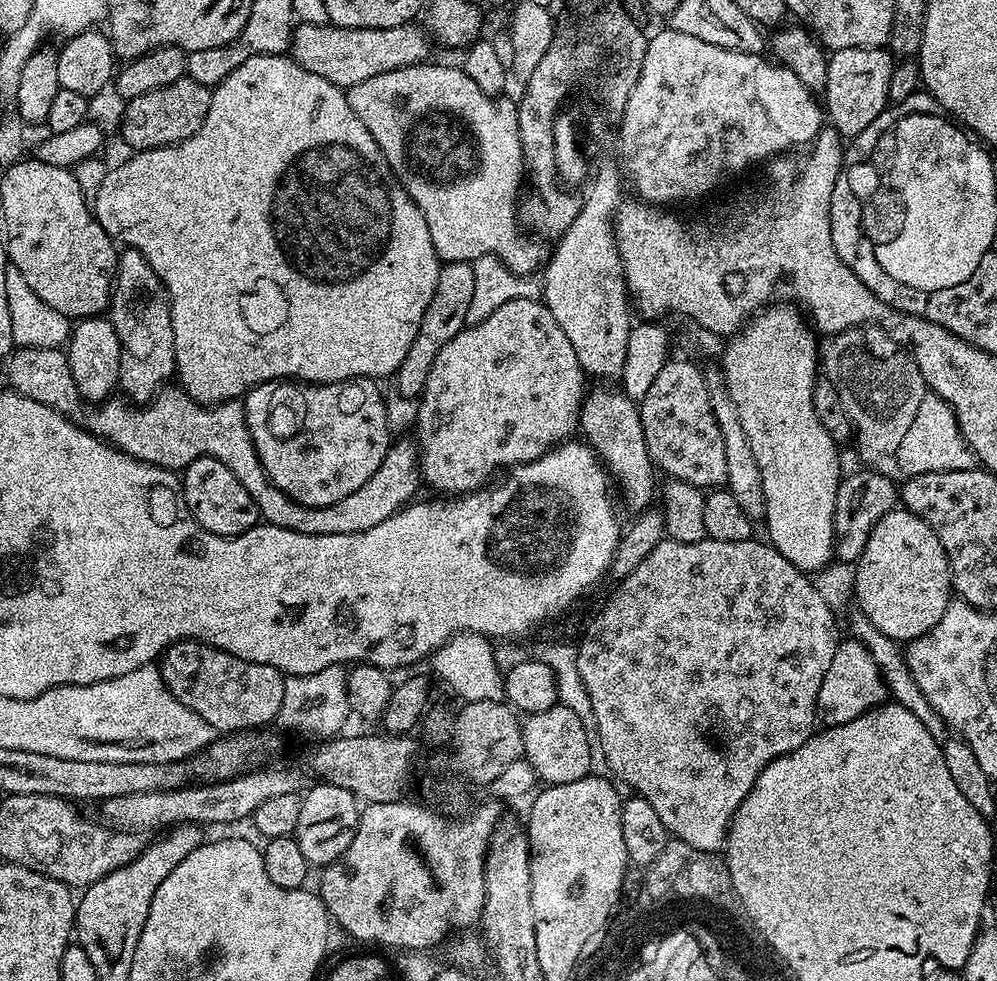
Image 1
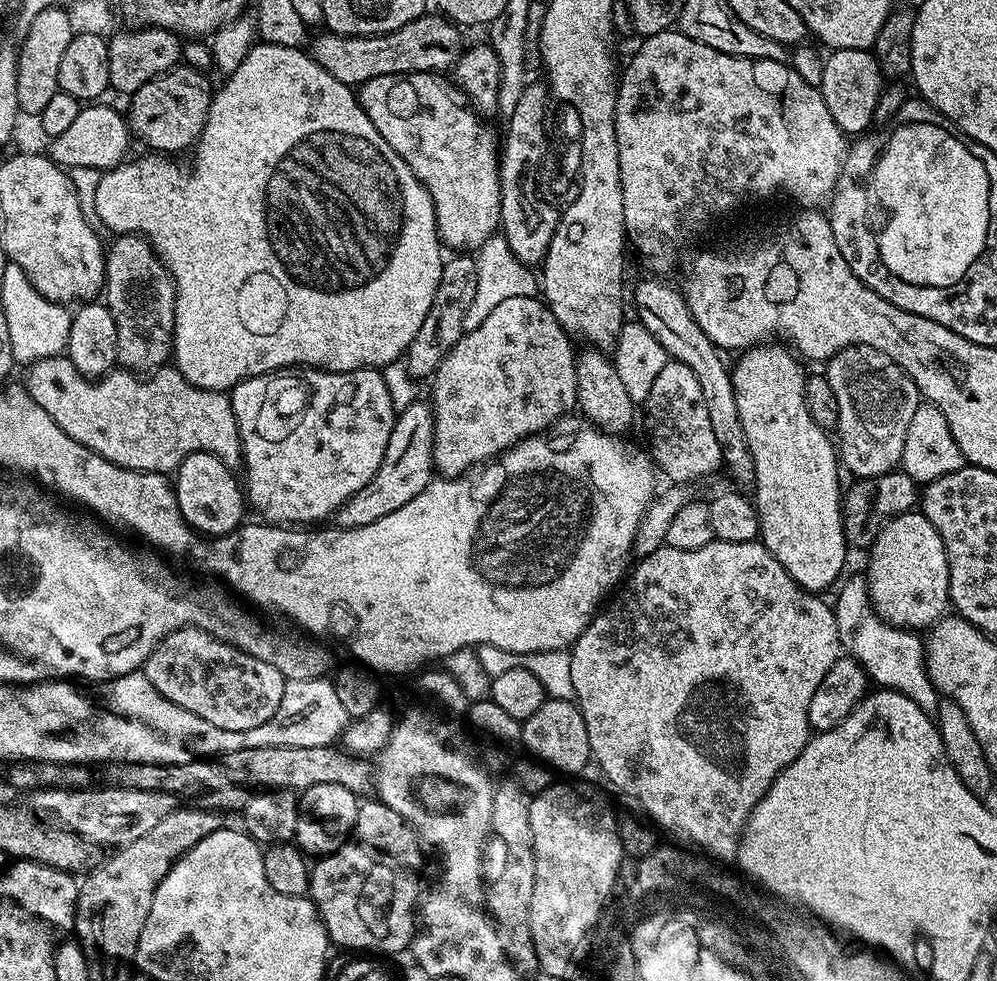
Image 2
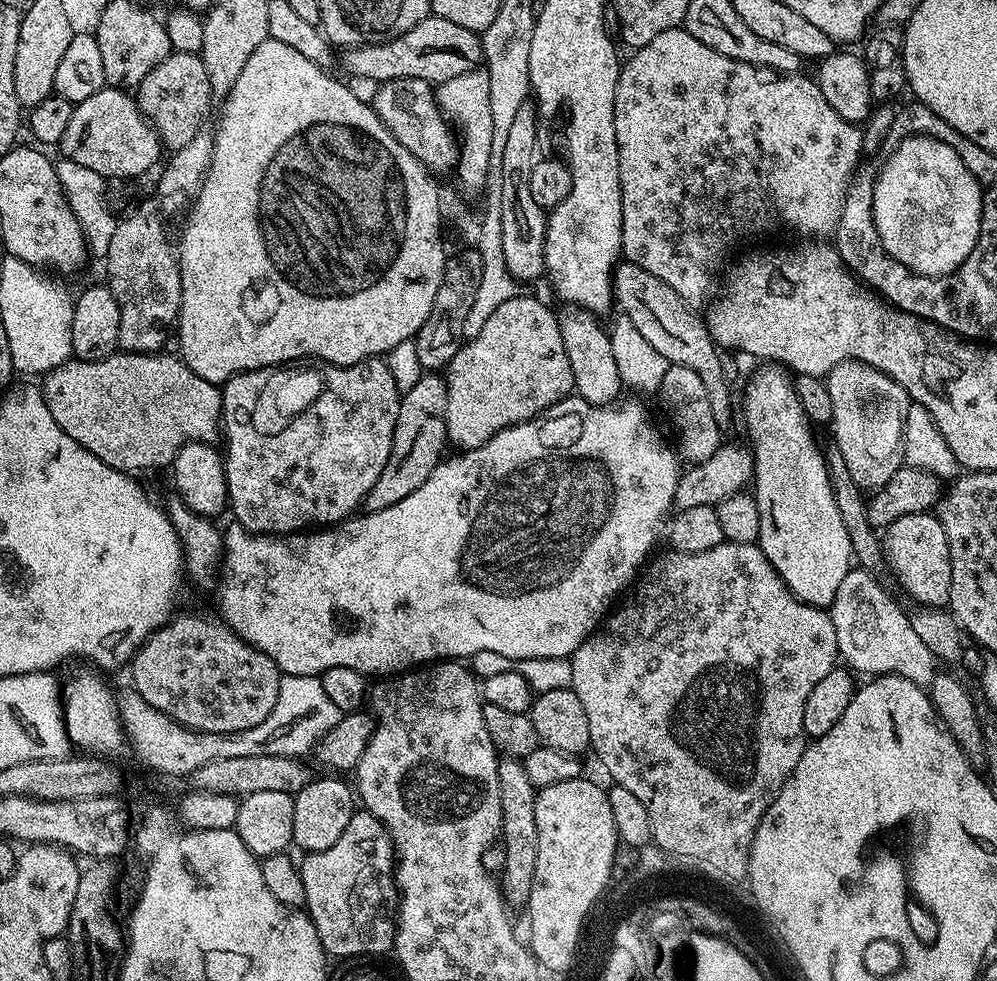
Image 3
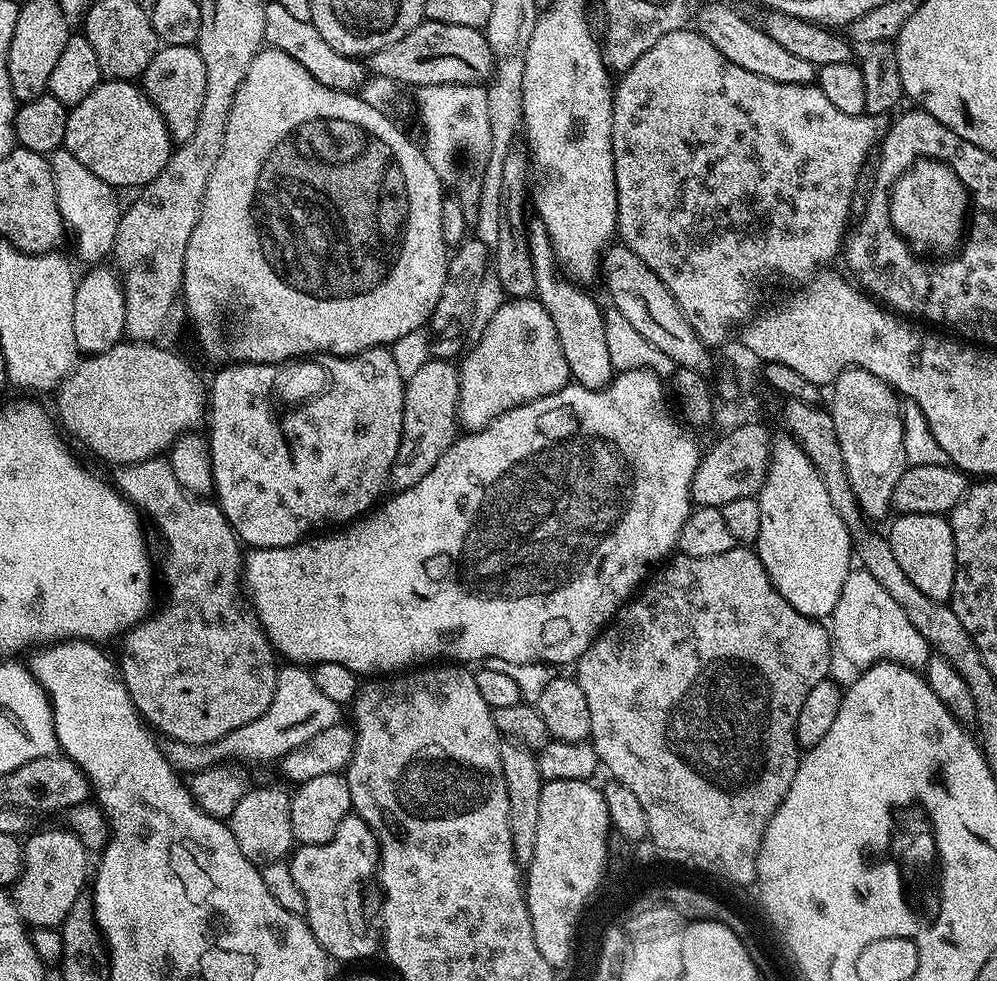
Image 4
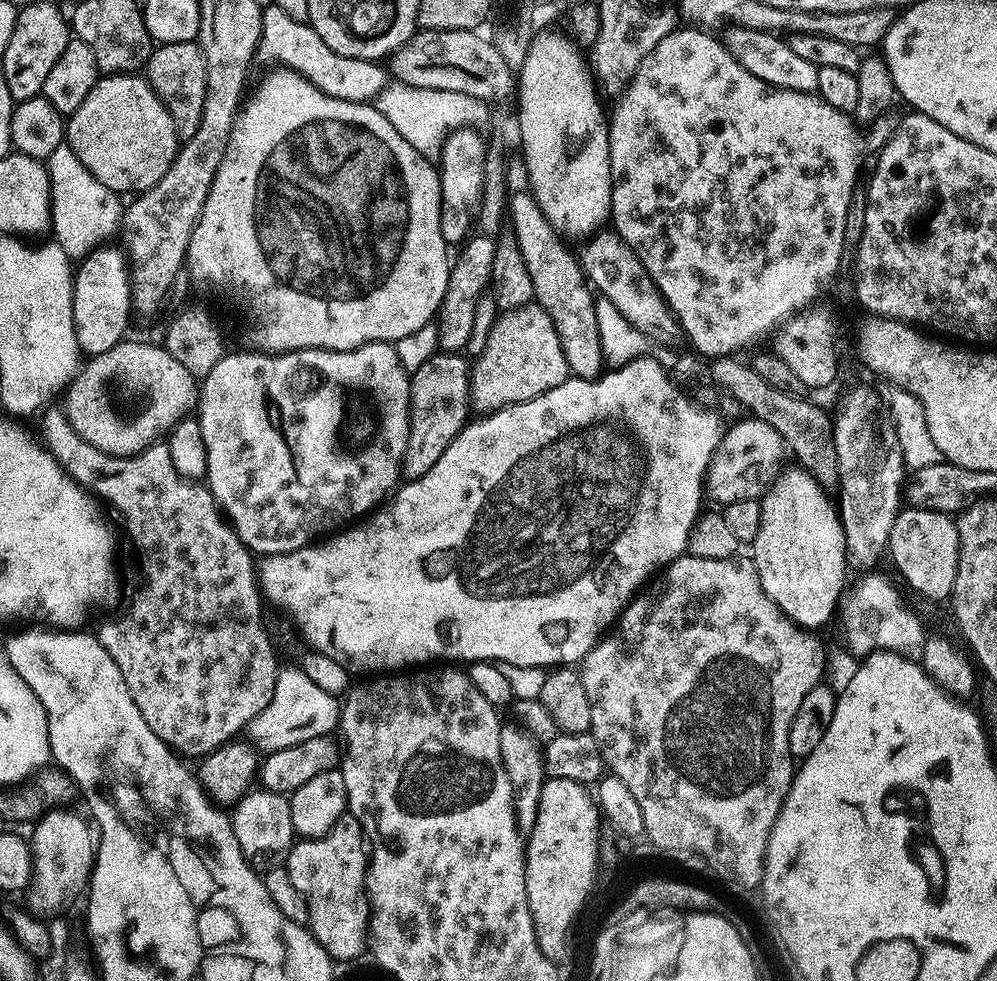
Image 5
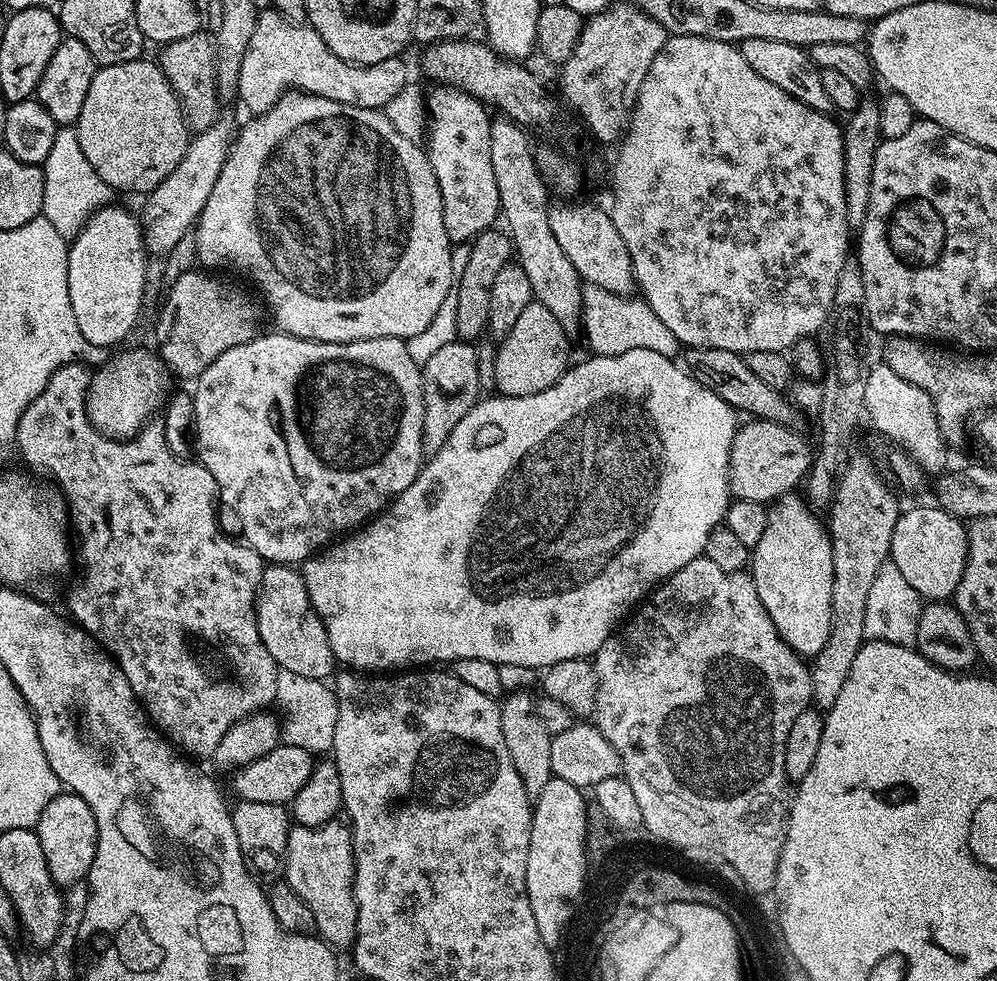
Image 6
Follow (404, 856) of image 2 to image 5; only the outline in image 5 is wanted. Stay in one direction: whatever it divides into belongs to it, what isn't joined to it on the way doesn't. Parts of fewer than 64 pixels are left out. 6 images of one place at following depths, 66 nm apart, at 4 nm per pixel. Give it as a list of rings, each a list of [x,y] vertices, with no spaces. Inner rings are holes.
[[[346,814],[324,836],[317,840],[297,839],[293,843],[288,863],[286,865],[290,874],[290,882],[302,898],[306,898],[306,906],[310,910],[307,927],[312,936],[328,951],[333,961],[356,960],[360,955],[365,955],[368,942],[368,894],[364,890],[364,874],[368,869],[366,841],[364,832],[360,828],[358,818]]]

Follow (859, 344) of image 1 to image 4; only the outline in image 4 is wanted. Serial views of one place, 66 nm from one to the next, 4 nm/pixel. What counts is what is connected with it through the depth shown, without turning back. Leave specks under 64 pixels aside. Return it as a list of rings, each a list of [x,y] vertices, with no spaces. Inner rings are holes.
[[[855,366],[845,368],[830,391],[834,430],[838,430],[838,442],[842,446],[842,458],[846,462],[846,474],[854,490],[854,498],[869,521],[880,520],[890,512],[894,486],[898,486],[898,478],[902,478],[905,468],[909,467],[903,448],[901,397],[886,382],[865,368]]]

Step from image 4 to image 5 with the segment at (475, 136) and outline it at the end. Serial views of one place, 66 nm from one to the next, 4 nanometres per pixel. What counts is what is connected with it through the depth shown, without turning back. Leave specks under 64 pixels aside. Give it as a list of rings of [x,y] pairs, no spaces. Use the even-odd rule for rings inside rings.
[[[397,80],[387,83],[376,96],[374,106],[416,152],[432,163],[439,161],[444,140],[449,133],[458,128],[485,125],[490,118],[489,105],[472,95],[414,87]]]

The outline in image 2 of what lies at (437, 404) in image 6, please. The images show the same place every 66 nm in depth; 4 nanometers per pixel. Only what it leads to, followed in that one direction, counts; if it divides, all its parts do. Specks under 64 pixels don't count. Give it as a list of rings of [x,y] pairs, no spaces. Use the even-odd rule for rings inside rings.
[[[417,399],[412,405],[398,412],[394,426],[390,430],[390,442],[386,442],[386,454],[382,458],[382,466],[378,466],[378,474],[358,490],[336,512],[334,524],[337,528],[357,528],[370,526],[370,522],[378,522],[378,518],[386,518],[393,510],[406,506],[413,498],[418,498],[422,490],[434,478],[432,451],[434,450],[434,422],[432,421],[431,403]]]

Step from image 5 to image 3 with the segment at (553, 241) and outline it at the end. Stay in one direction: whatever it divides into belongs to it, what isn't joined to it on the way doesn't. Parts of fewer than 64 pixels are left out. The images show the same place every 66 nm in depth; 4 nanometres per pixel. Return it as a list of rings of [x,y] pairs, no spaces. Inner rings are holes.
[[[571,306],[561,307],[556,312],[556,321],[562,330],[562,346],[566,346],[566,358],[570,358],[570,374],[574,374],[572,383],[575,395],[581,396],[591,404],[615,404],[621,399],[622,385],[618,366],[614,359],[614,346],[610,346],[610,332],[607,327],[599,324],[593,313],[587,312],[585,308],[574,308]]]

